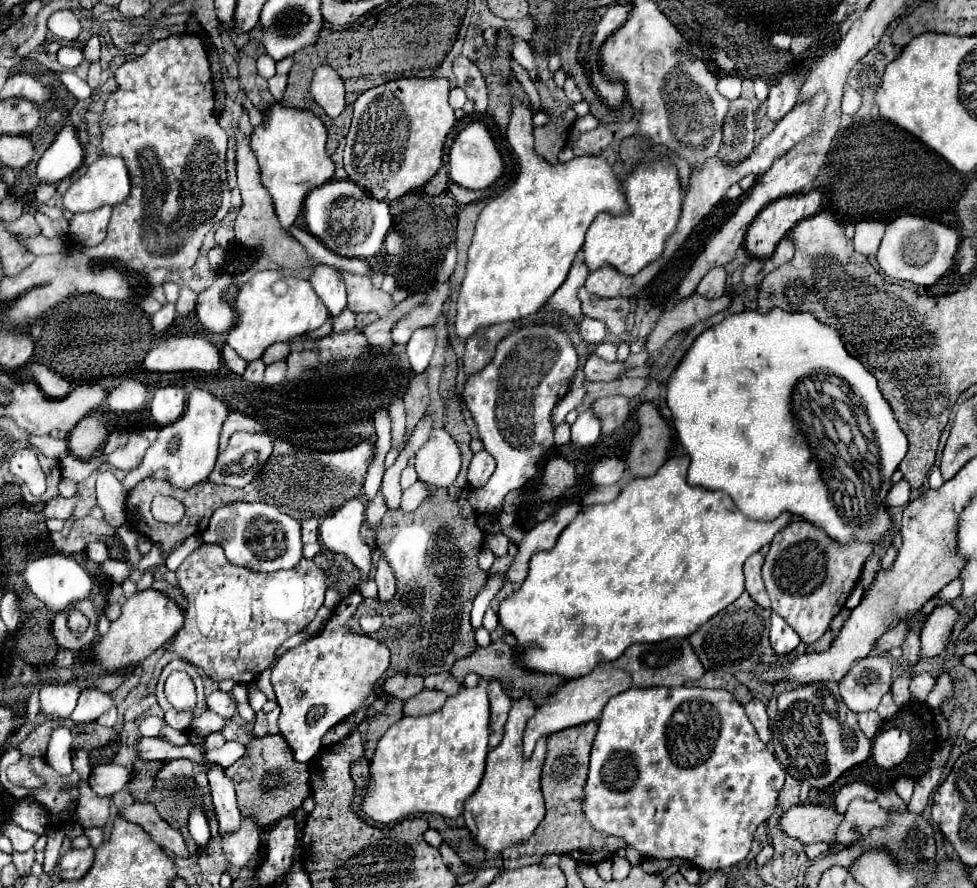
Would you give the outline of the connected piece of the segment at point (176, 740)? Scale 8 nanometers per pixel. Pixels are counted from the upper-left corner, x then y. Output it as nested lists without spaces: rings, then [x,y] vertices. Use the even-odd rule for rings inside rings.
[[[165,726],[165,728],[163,728],[163,732],[161,732],[161,736],[163,736],[163,738],[167,738],[171,744],[177,744],[177,746],[183,746],[183,744],[187,744],[187,742],[189,742],[189,738],[187,738],[187,734],[185,734],[185,732],[175,730],[175,728],[171,728],[171,726]]]

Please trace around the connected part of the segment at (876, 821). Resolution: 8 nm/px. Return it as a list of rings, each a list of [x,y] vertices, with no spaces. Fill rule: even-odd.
[[[853,800],[845,812],[843,822],[837,826],[837,842],[839,844],[853,844],[861,836],[865,836],[871,828],[883,826],[887,822],[887,812],[877,802],[867,800]]]

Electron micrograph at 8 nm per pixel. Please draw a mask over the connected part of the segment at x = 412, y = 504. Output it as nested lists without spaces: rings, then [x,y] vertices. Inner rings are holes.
[[[417,480],[411,488],[407,488],[403,492],[403,498],[401,498],[401,508],[405,512],[413,512],[421,502],[425,502],[429,498],[429,488],[427,484],[423,484],[421,480]]]

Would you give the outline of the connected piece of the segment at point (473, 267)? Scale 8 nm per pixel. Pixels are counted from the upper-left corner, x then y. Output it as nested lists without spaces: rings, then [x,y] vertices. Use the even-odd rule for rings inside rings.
[[[513,100],[513,114],[507,126],[507,140],[519,158],[519,176],[509,190],[489,200],[479,214],[475,236],[469,246],[467,270],[455,312],[455,332],[457,338],[463,342],[467,342],[481,328],[509,320],[521,320],[535,314],[549,300],[549,296],[553,296],[553,292],[565,282],[567,272],[579,248],[583,246],[585,232],[589,224],[595,220],[595,216],[599,212],[621,214],[627,208],[625,196],[621,192],[621,182],[613,174],[605,158],[579,156],[573,158],[571,162],[557,164],[549,164],[545,158],[541,158],[533,148],[531,118],[533,112],[525,108],[521,102]]]

